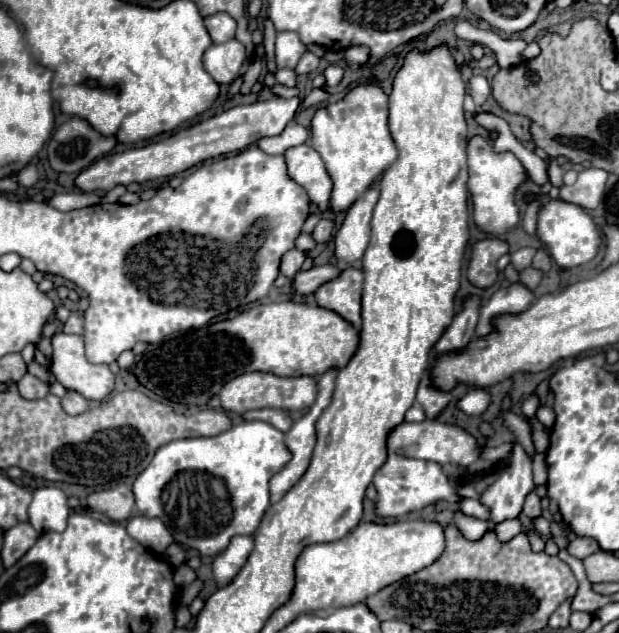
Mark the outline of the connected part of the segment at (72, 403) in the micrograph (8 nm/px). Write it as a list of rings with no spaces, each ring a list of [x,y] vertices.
[[[67,391],[65,397],[61,399],[61,405],[69,415],[81,415],[89,409],[89,401],[85,397],[81,397],[79,393],[75,393],[75,391]]]

